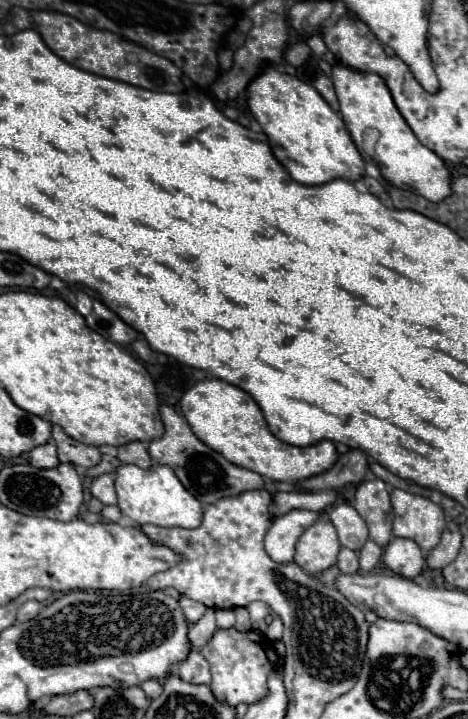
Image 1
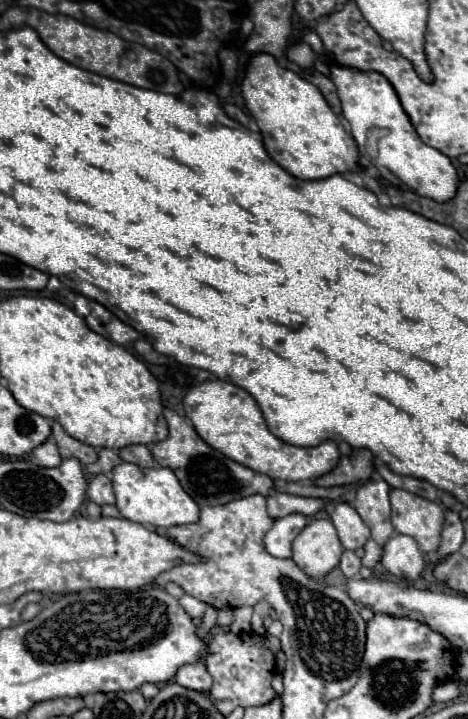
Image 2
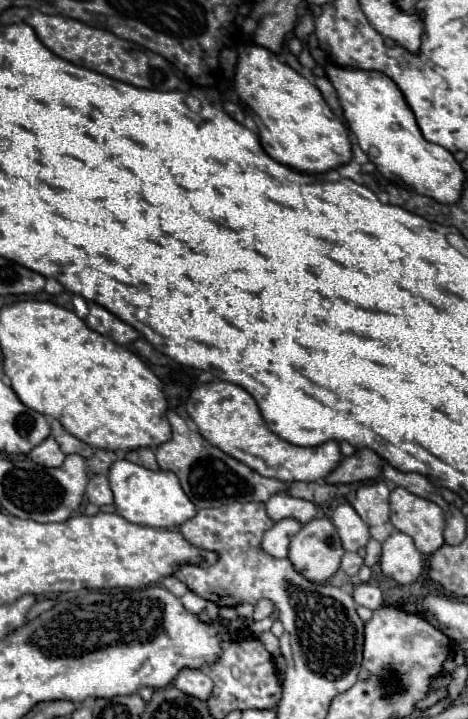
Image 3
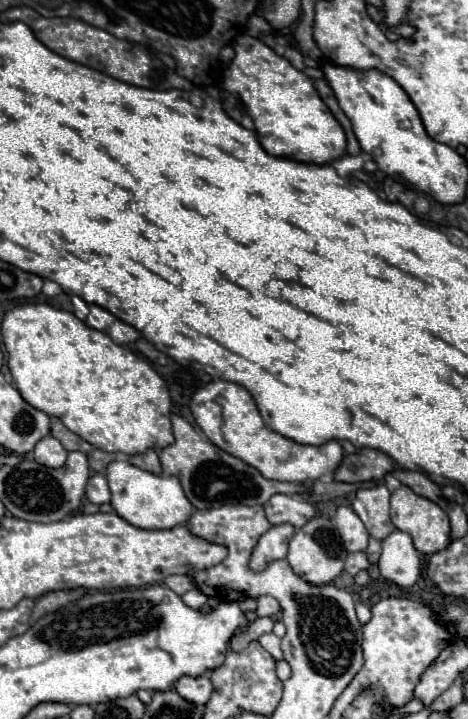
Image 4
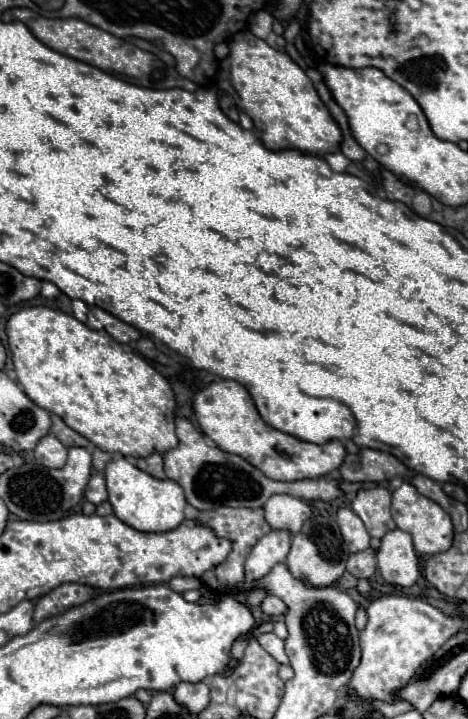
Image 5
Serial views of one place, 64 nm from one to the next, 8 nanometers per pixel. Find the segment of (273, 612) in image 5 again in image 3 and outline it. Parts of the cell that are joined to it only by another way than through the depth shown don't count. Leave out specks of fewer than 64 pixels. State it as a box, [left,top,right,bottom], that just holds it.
[254,600,274,620]

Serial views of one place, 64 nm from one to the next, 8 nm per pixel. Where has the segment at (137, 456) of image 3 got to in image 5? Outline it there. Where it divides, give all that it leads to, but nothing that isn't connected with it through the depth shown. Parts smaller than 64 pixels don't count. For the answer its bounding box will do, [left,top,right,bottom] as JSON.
[136,452,166,480]

